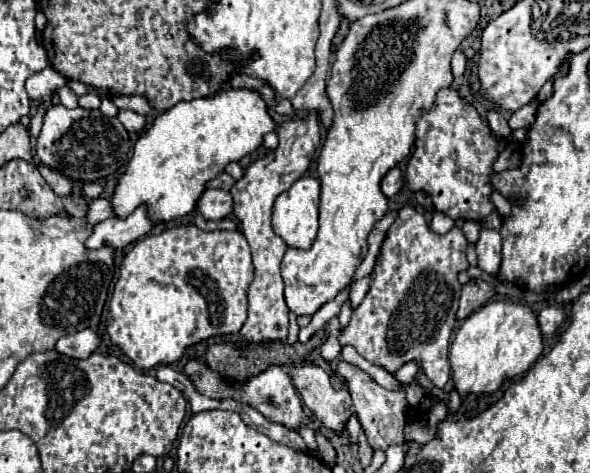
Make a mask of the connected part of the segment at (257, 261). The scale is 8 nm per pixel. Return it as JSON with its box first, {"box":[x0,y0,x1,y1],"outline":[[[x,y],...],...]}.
{"box":[230,111,320,343],"outline":[[[310,111],[306,119],[286,121],[278,129],[280,145],[268,153],[266,157],[250,163],[244,171],[244,177],[230,189],[234,197],[234,221],[240,225],[240,231],[250,243],[252,263],[254,263],[254,279],[248,287],[248,319],[240,329],[240,337],[246,343],[266,343],[266,341],[284,341],[288,337],[288,307],[284,301],[284,283],[280,277],[280,261],[286,251],[286,241],[278,237],[272,229],[272,205],[280,193],[290,189],[294,181],[298,181],[310,159],[320,145],[318,131],[318,115]]]}

